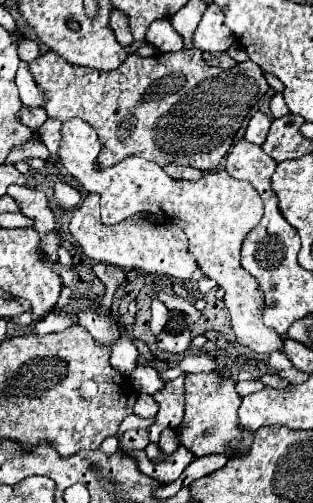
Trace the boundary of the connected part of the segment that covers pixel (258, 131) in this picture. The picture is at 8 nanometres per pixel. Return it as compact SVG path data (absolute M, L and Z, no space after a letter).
M256 112L246 128L246 140L248 142L254 142L254 144L264 144L266 142L266 136L268 136L268 130L270 130L270 118L264 114L264 112Z

